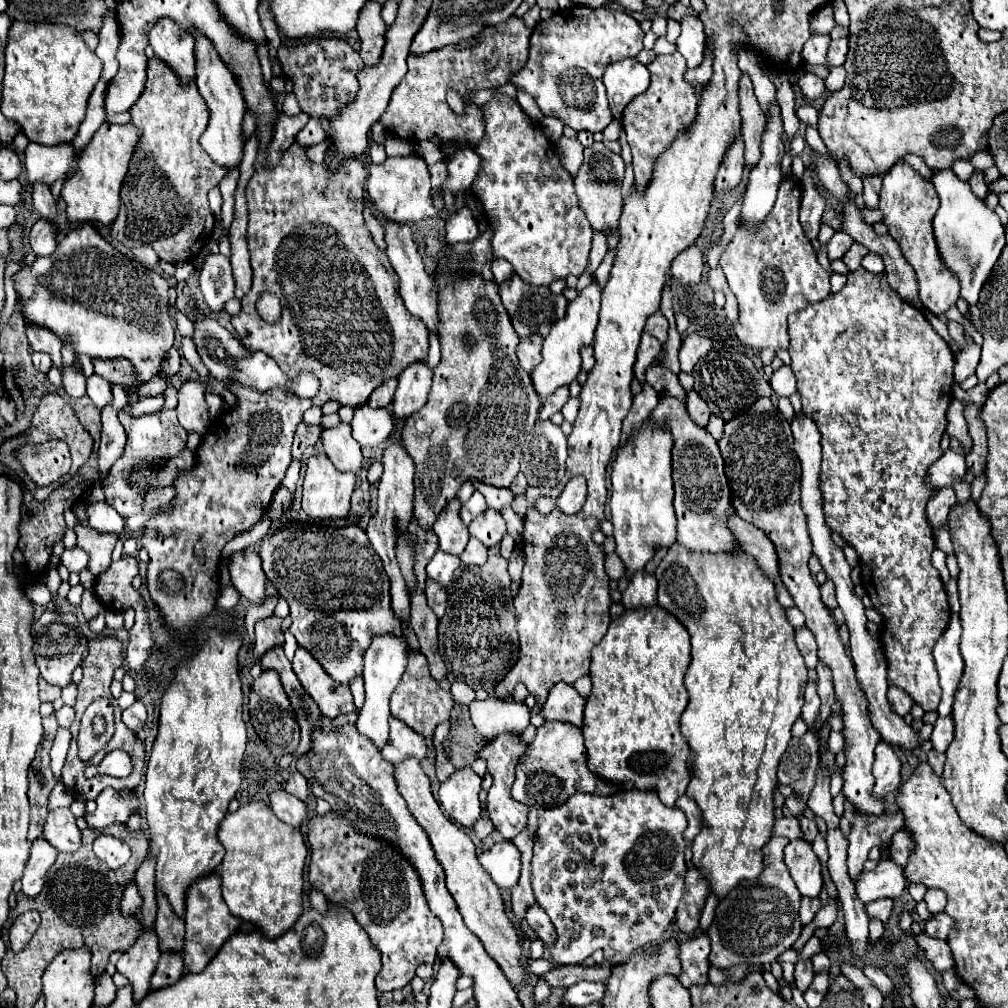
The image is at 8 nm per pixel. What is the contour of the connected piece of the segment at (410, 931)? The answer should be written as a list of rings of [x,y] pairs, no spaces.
[[[333,812],[311,818],[307,838],[311,844],[311,886],[325,894],[331,906],[347,908],[381,954],[383,968],[375,978],[377,990],[405,988],[419,964],[435,960],[437,946],[443,940],[443,926],[429,912],[417,872],[387,842],[357,834],[349,820]]]

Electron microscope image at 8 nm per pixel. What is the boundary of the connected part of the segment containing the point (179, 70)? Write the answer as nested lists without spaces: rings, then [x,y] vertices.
[[[159,20],[149,32],[149,44],[157,58],[177,74],[181,84],[189,84],[195,78],[195,40],[179,30],[173,20]]]

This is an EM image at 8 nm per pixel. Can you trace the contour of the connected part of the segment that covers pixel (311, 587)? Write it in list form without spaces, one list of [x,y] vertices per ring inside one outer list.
[[[291,522],[287,528],[265,538],[261,544],[261,560],[267,580],[273,580],[277,592],[289,602],[291,608],[291,634],[299,646],[313,654],[313,658],[325,668],[325,672],[339,684],[351,684],[361,676],[363,654],[373,642],[373,636],[397,636],[401,638],[401,620],[391,608],[389,578],[383,570],[381,558],[371,548],[365,530],[359,526],[325,528],[321,524]]]

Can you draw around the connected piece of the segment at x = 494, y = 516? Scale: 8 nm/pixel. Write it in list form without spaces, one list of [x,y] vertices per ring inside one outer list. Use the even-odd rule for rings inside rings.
[[[489,506],[485,512],[481,512],[481,516],[473,520],[473,524],[469,524],[469,534],[479,538],[485,546],[499,544],[505,534],[505,520],[501,512]]]

